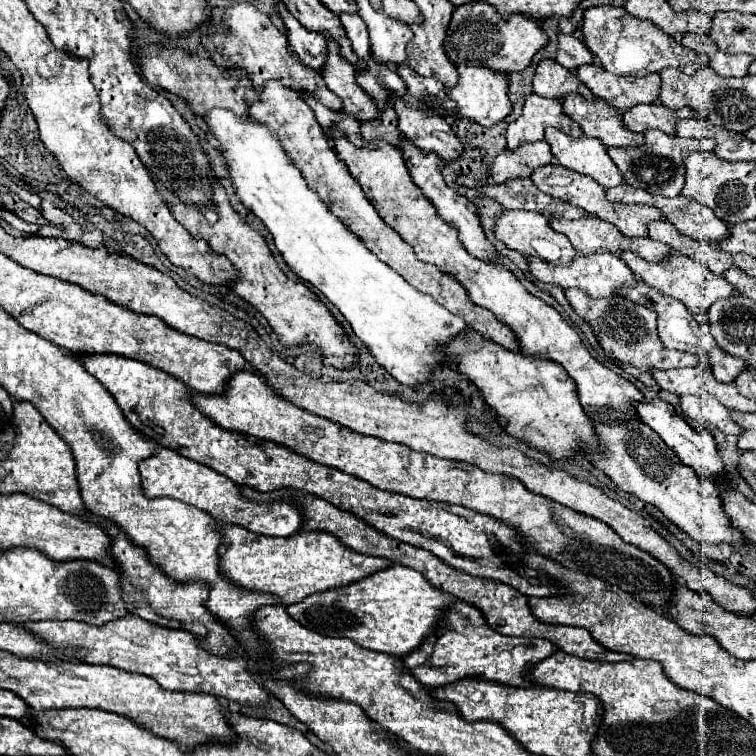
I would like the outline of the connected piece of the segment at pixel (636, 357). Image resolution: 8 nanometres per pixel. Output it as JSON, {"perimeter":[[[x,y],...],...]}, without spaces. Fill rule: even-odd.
{"perimeter":[[[567,290],[565,292],[573,310],[591,324],[593,334],[597,336],[603,352],[607,358],[619,360],[623,364],[631,364],[643,372],[655,370],[669,370],[669,368],[683,368],[683,366],[697,366],[699,358],[693,354],[683,354],[677,350],[669,350],[657,336],[657,314],[641,304],[631,302],[629,298],[611,298],[611,300],[591,300],[585,292]],[[609,308],[609,316],[605,316]]]}

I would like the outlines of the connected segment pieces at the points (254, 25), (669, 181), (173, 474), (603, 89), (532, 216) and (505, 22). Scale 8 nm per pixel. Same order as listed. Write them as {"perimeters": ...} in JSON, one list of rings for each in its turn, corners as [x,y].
{"perimeters":[[[[241,2],[241,4],[229,6],[225,10],[225,24],[229,26],[227,34],[215,34],[215,36],[203,38],[203,46],[213,56],[213,62],[217,66],[243,68],[249,74],[249,80],[259,88],[265,86],[267,80],[279,80],[283,86],[287,86],[295,92],[309,92],[311,96],[315,96],[323,106],[327,106],[333,112],[345,112],[339,96],[331,94],[331,90],[323,84],[323,76],[319,72],[311,72],[311,68],[303,68],[303,64],[299,64],[299,56],[295,56],[287,38],[273,26],[273,22],[267,14],[259,12],[253,4]]],[[[659,130],[645,132],[645,144],[625,150],[625,148],[609,148],[611,160],[617,164],[621,170],[623,178],[627,184],[633,188],[641,188],[651,194],[659,196],[679,196],[683,184],[685,184],[685,164],[683,158],[693,152],[711,152],[715,148],[715,140],[705,138],[705,140],[695,140],[695,138],[679,138],[679,136],[667,136]]],[[[157,448],[153,456],[139,462],[139,474],[141,474],[141,488],[147,498],[165,496],[165,498],[175,498],[175,500],[193,504],[195,508],[213,516],[219,524],[237,524],[247,528],[249,532],[273,536],[273,538],[287,538],[301,530],[303,516],[293,500],[271,502],[271,504],[251,502],[241,494],[241,488],[235,482],[231,482],[227,476],[211,470],[209,466],[193,462],[177,454],[175,450]]],[[[585,64],[577,68],[577,78],[597,96],[609,102],[615,110],[629,110],[637,104],[653,104],[661,92],[659,74],[645,78],[615,76],[597,64]]],[[[505,210],[501,214],[501,218],[497,218],[495,224],[495,236],[511,250],[517,250],[519,254],[527,256],[527,258],[539,258],[543,262],[551,262],[551,264],[571,264],[577,256],[575,248],[571,246],[571,242],[567,240],[567,236],[555,232],[549,226],[549,220],[545,216],[539,216],[537,212],[519,212],[519,210]]],[[[471,2],[457,6],[447,30],[445,52],[453,64],[485,66],[495,72],[519,72],[527,68],[533,56],[549,42],[541,20],[513,14],[511,18],[501,18],[501,14],[487,2]]]]}

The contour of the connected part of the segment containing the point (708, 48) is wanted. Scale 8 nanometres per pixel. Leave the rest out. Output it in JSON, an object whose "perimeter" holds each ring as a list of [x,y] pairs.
{"perimeter":[[[699,44],[697,46],[699,52],[705,52],[711,60],[711,68],[719,74],[719,76],[737,76],[737,78],[743,78],[747,76],[747,70],[749,70],[749,64],[755,60],[753,56],[731,56],[731,54],[725,54],[721,50],[715,48],[715,44]]]}

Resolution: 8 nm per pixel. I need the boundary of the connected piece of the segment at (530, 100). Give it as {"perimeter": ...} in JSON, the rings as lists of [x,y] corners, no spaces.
{"perimeter":[[[537,94],[527,96],[523,114],[507,128],[507,148],[517,150],[525,142],[537,142],[545,138],[545,128],[553,126],[573,138],[583,138],[583,130],[577,122],[565,116],[559,100],[541,98]]]}

